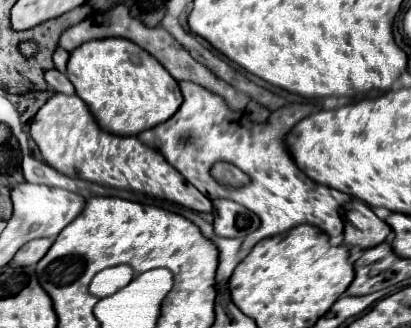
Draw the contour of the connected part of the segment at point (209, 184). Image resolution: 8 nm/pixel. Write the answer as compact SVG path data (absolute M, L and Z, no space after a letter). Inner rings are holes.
M180 83L180 89L184 95L184 103L176 111L176 115L154 129L140 133L138 139L144 145L158 149L168 159L168 163L172 163L172 167L176 167L186 177L186 181L200 189L200 193L204 193L206 197L230 199L258 213L260 227L244 237L240 259L246 257L258 241L280 235L302 223L314 225L330 237L336 237L338 233L342 235L342 207L344 203L352 201L352 197L336 189L312 183L296 167L296 163L292 163L288 151L284 151L284 131L292 127L292 121L300 121L310 115L310 103L282 107L278 109L278 119L272 117L268 123L260 125L252 123L244 113L234 113L232 109L228 109L224 99L220 99L220 95L214 95L196 83ZM216 161L226 161L242 169L246 175L250 175L250 185L244 185L238 191L218 185L210 175L210 167Z

